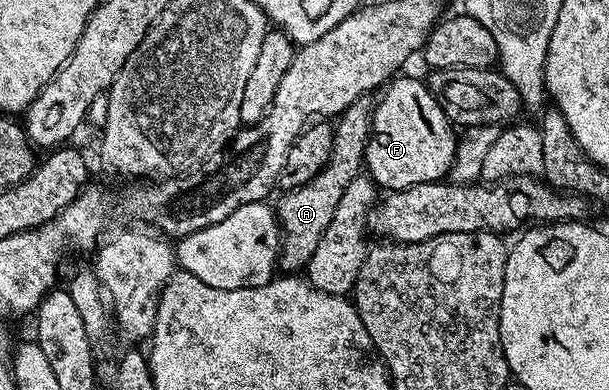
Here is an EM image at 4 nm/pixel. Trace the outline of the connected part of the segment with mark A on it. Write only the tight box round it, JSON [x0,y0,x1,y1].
[274,101,373,273]

